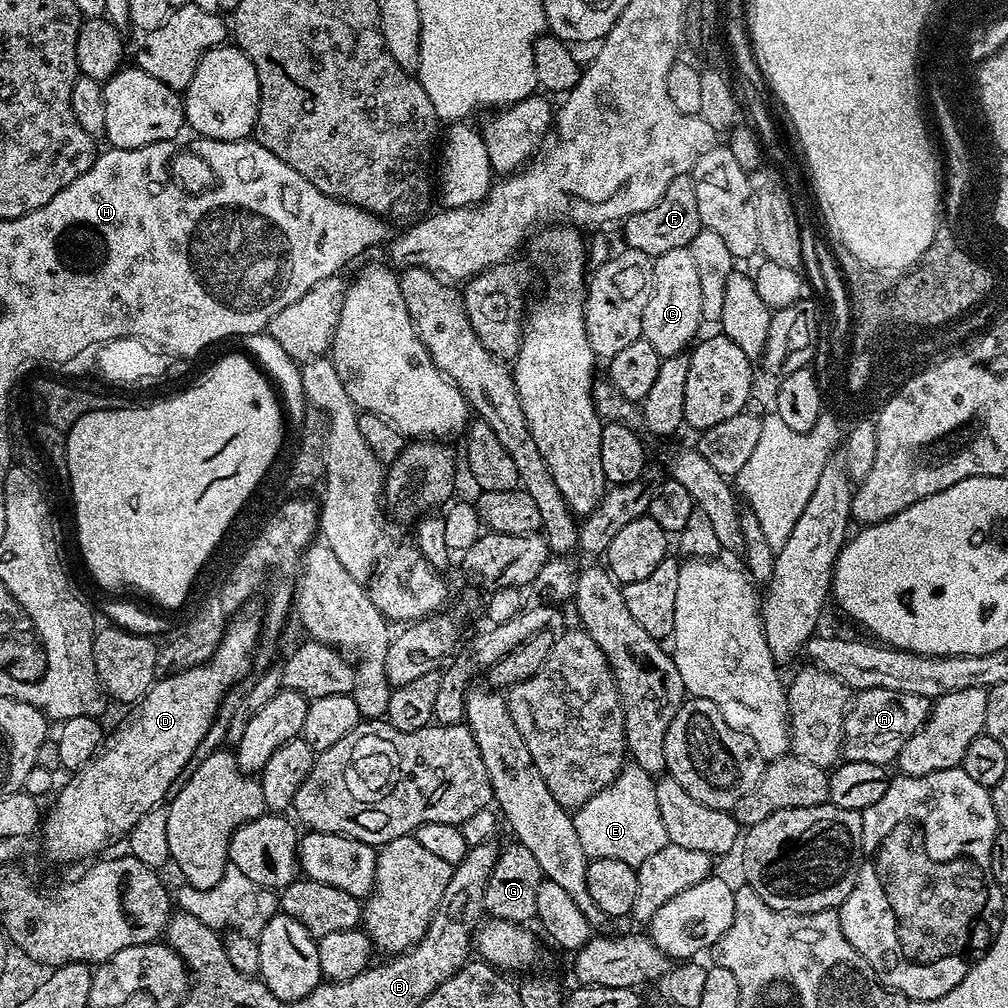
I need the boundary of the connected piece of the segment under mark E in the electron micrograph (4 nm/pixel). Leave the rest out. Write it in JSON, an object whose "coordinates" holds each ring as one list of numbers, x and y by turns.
{"coordinates":[[629,763,594,798,590,798,580,808,575,809,572,816,574,830,578,830,578,842,582,842,582,850,593,860,598,858,618,858,622,862,639,866,650,858,650,854,658,854,668,844,666,826,662,826,662,814,658,812,658,798,653,773,642,770,637,764]]}

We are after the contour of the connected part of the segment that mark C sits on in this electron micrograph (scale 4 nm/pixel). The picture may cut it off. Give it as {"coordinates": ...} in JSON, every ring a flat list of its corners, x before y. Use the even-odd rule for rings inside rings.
{"coordinates":[[679,248,655,257,652,269,654,290,650,302,646,302,646,314,642,314,642,339,650,342,661,358,678,356,697,339,696,331,702,328,702,285,698,283,698,266,687,248]]}

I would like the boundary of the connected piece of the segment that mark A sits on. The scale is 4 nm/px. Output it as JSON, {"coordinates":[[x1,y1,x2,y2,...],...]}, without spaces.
{"coordinates":[[866,689,857,691,844,715,844,760,891,765,906,742,928,721,933,701,918,694,898,693,896,690]]}

